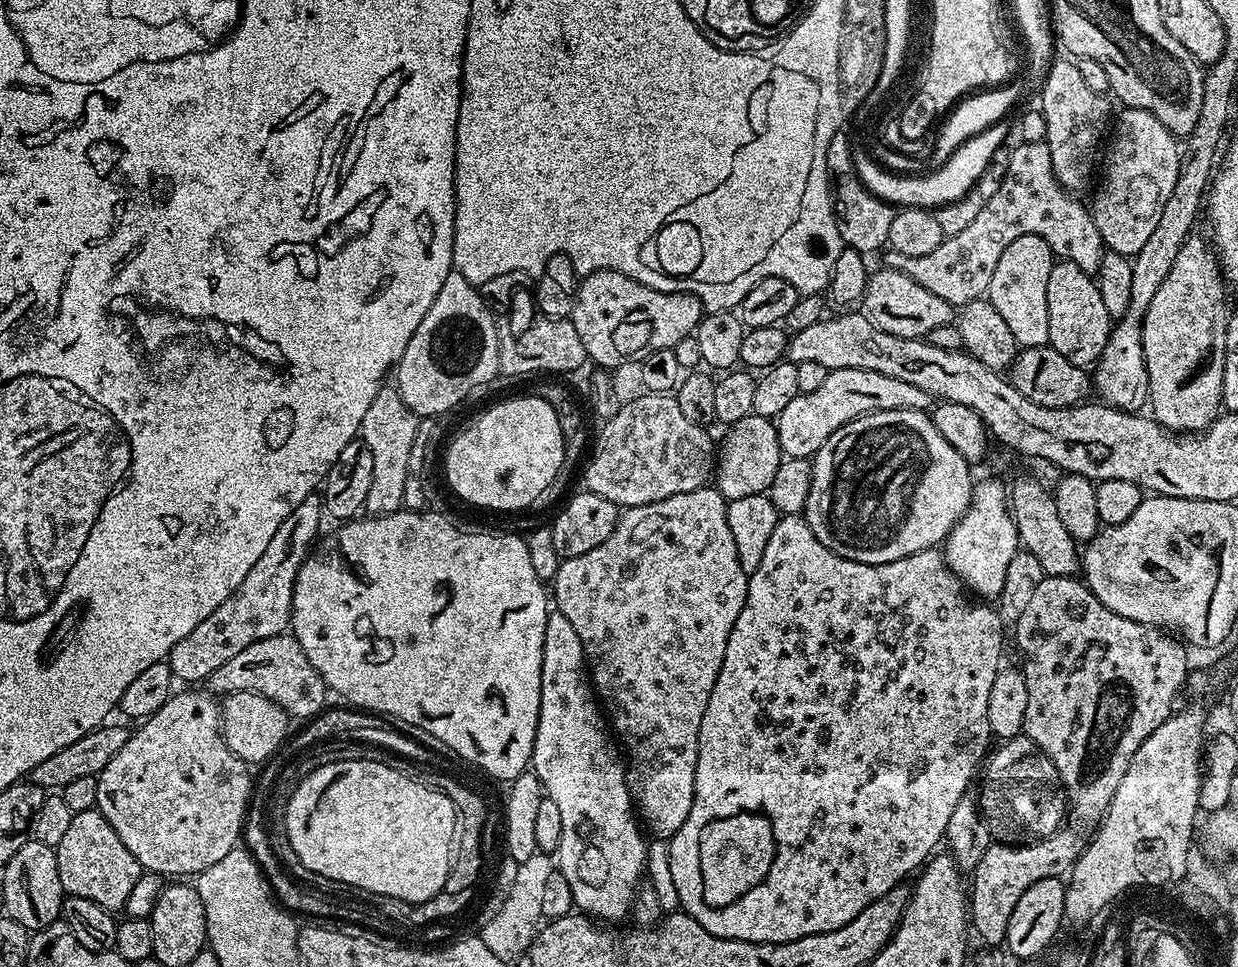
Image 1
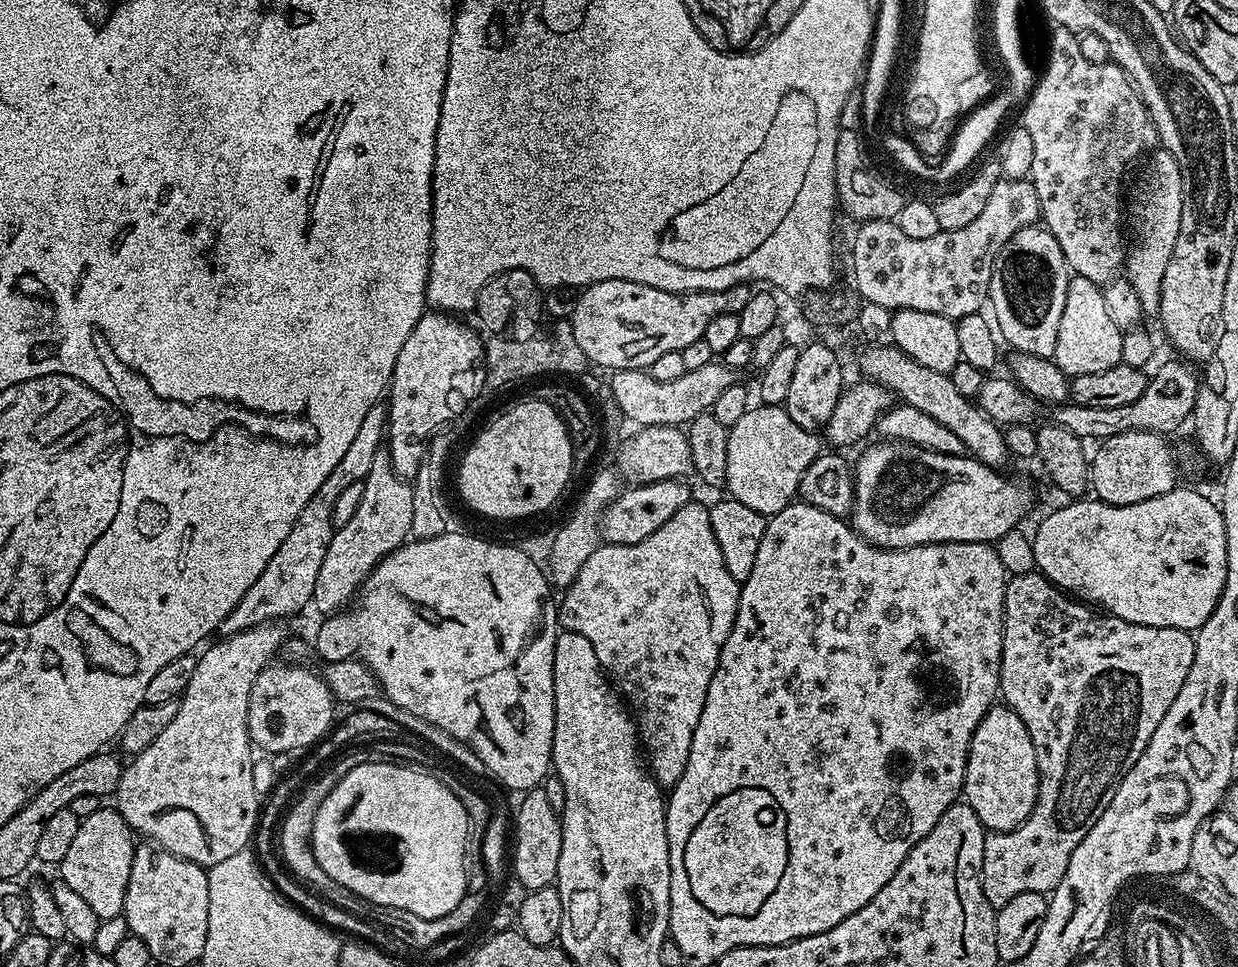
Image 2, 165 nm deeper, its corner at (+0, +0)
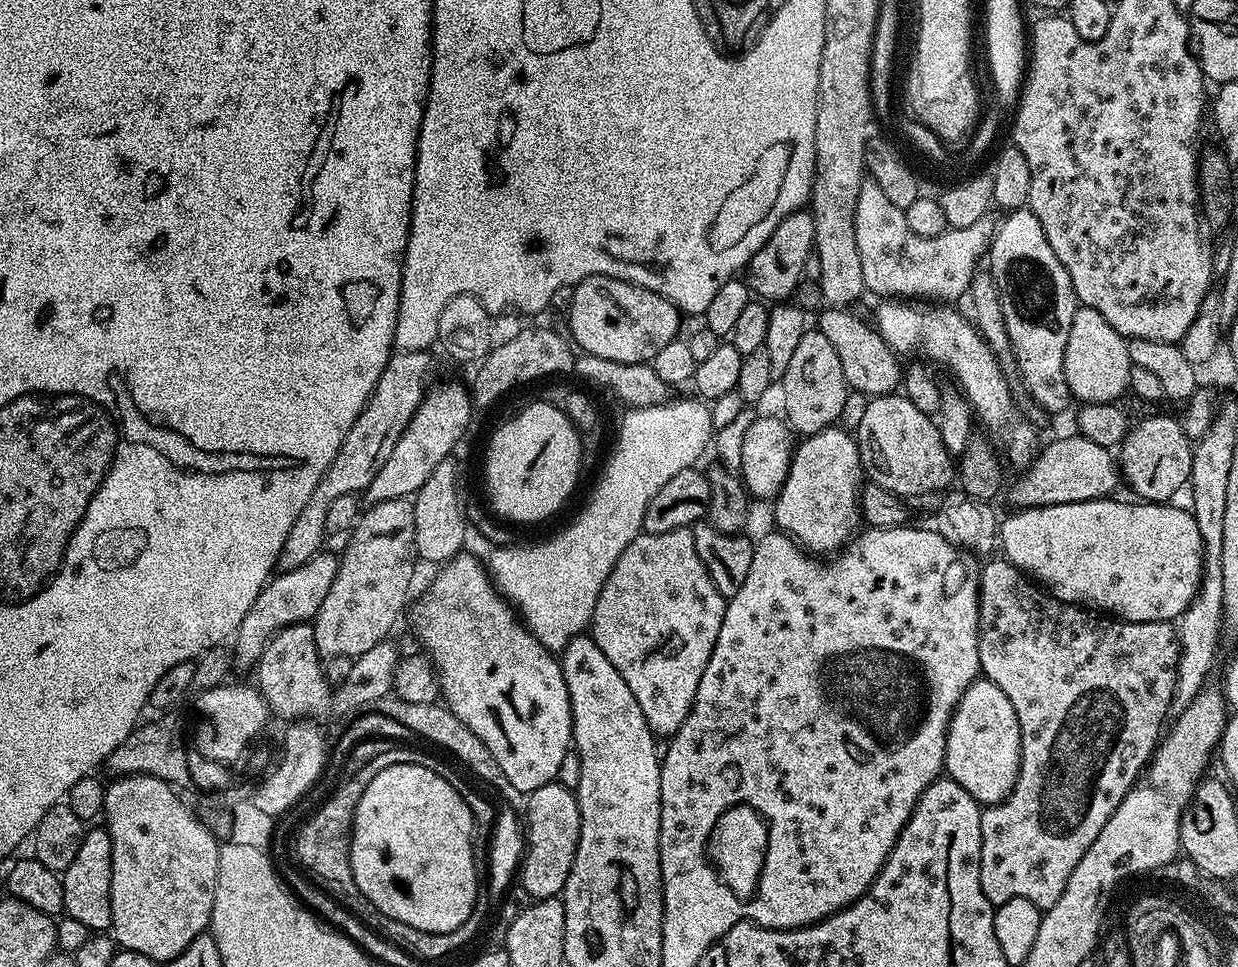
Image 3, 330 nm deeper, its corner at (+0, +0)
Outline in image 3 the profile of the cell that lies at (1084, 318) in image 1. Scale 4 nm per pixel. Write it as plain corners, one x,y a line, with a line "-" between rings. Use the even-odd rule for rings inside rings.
1077,307
1074,322
1070,322
1070,334
1066,338
1066,382
1073,397
1080,404
1111,404
1119,401
1123,392
1129,391
1128,379
1132,369
1128,353
1128,340
1098,314
1098,310

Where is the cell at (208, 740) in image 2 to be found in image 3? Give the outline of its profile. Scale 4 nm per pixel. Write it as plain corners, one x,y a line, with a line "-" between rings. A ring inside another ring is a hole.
322,550
302,566
273,575
258,594
258,598
254,598
254,606
250,606
246,618
242,618
234,637
235,663
237,660
242,667
251,669
277,632
291,624
303,624
316,617
326,594
330,594
330,586
334,586
339,565
340,561
335,555
331,556
328,550

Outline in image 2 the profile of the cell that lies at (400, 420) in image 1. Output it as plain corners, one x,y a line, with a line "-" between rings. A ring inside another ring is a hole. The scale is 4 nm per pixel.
381,450
378,454
374,454
374,463
370,466
370,474
366,474
362,483
364,486
362,502
358,502
358,510
354,514
354,518
350,518
350,522
346,522
346,526
333,531
330,546
326,546
326,558
322,558
322,570
318,571
318,579
314,582
312,604
318,611
324,612
323,614
335,614
347,609
366,582
366,578
381,564
384,557
399,548
412,536
413,485
394,472
394,466
387,451

